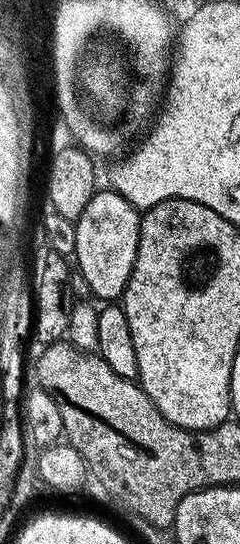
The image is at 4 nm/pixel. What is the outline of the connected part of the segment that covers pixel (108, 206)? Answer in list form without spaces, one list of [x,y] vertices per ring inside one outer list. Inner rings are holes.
[[[98,190],[93,193],[87,210],[75,222],[76,271],[83,274],[89,283],[89,291],[101,302],[117,302],[125,295],[129,276],[133,274],[133,263],[137,257],[139,236],[141,235],[141,216],[138,209],[118,192]]]

